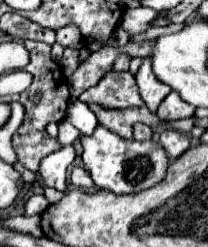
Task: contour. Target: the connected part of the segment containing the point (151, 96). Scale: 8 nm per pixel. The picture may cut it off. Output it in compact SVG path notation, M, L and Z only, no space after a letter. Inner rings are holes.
M143 57L143 63L135 75L137 85L139 85L139 93L145 101L145 105L149 107L149 111L157 111L159 103L171 93L171 87L167 87L165 83L159 83L159 79L155 79L155 73L151 73L151 57Z

